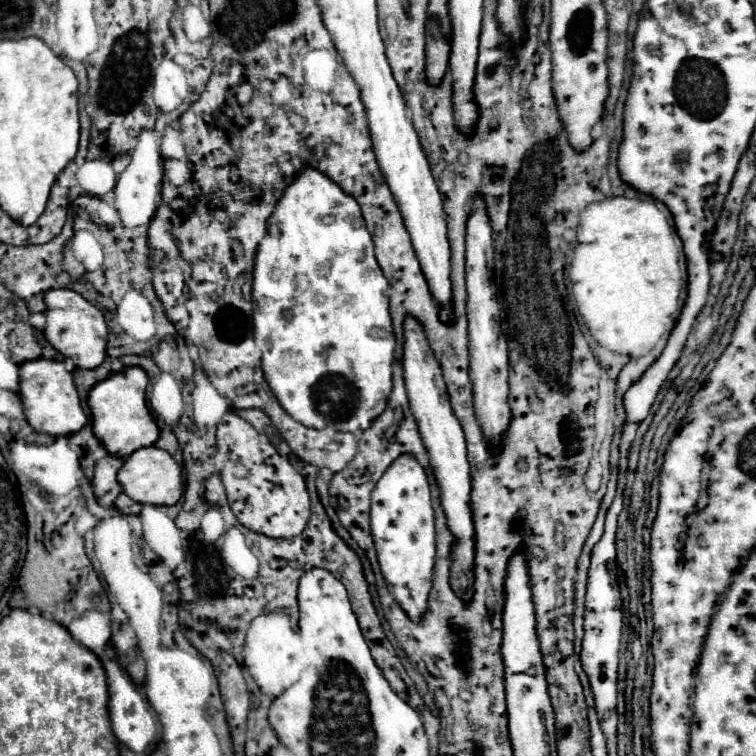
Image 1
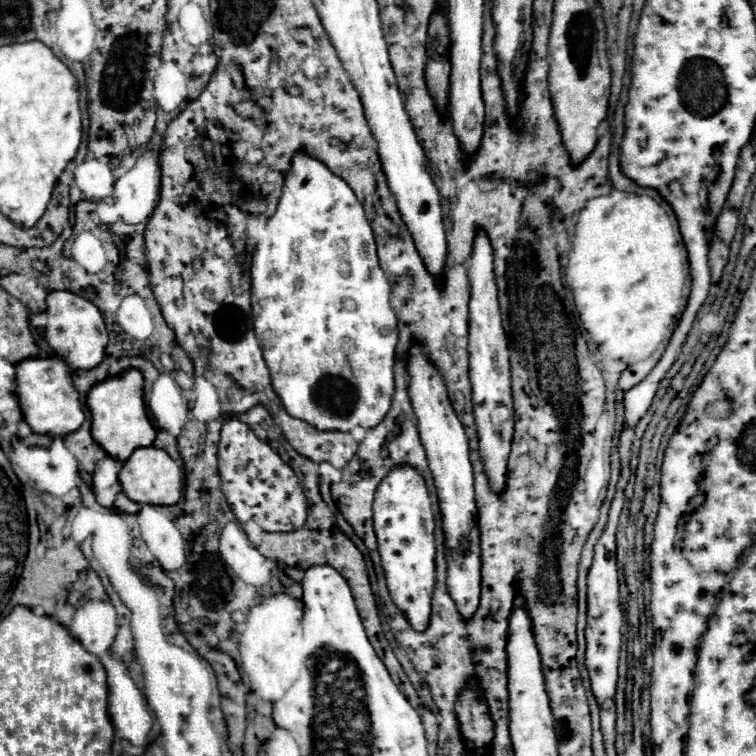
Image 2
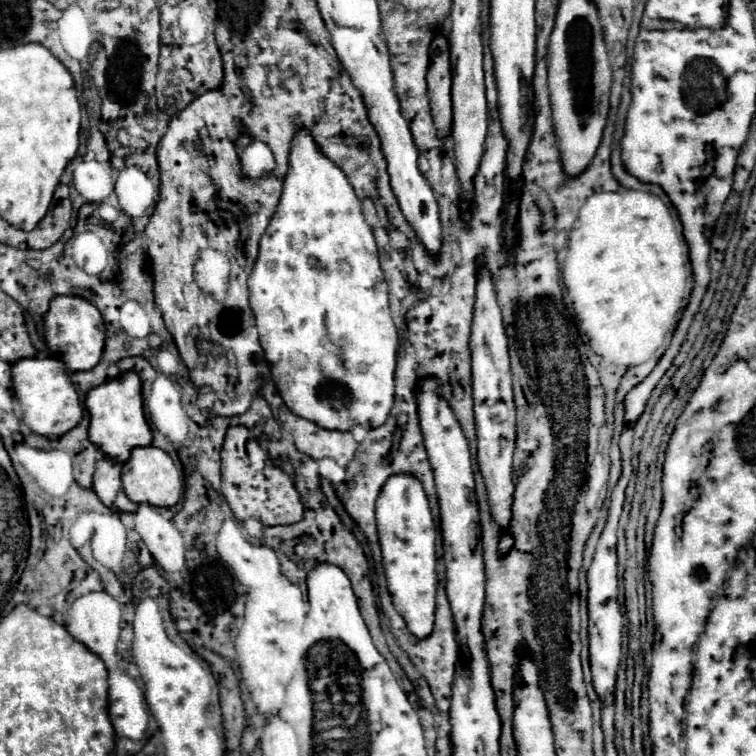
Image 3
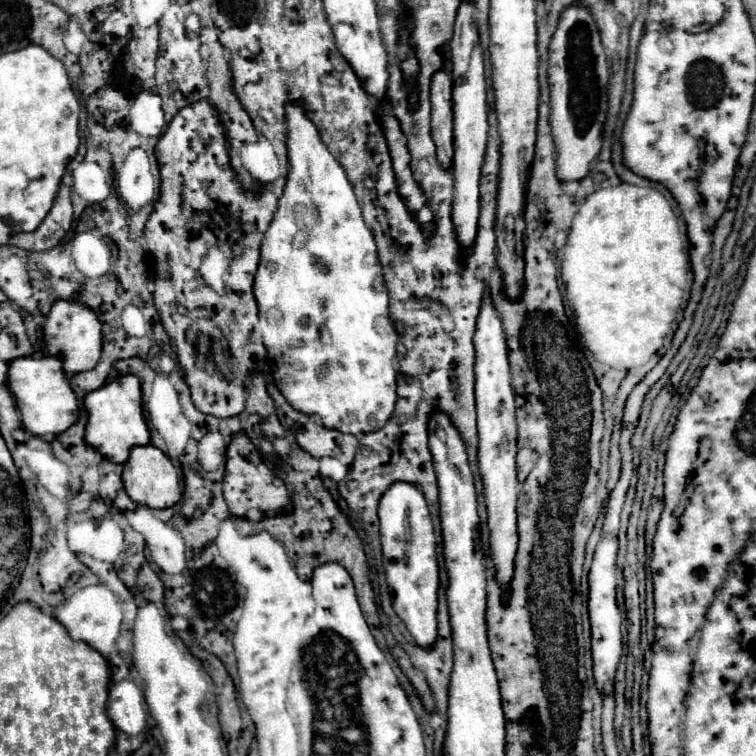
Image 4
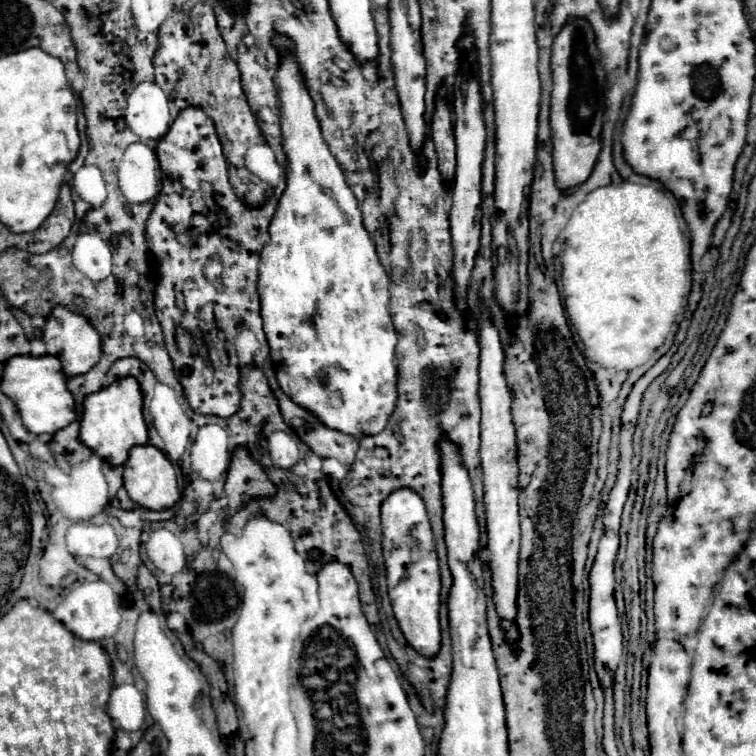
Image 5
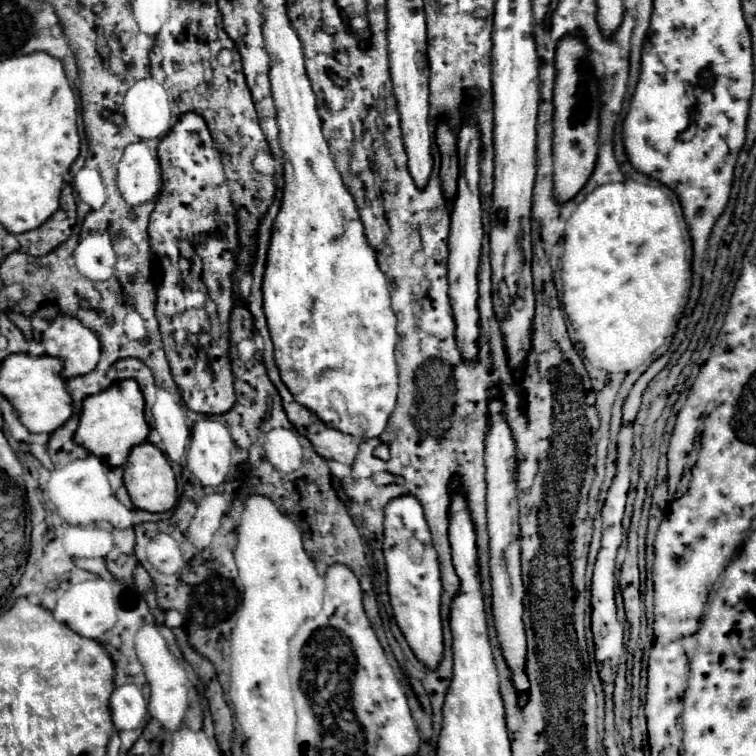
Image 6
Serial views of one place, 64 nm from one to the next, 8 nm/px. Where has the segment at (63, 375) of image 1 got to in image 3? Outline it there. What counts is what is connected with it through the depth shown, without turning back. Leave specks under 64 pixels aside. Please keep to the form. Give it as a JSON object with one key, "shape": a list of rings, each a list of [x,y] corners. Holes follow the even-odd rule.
{"shape":[[[24,358],[12,366],[14,396],[22,408],[24,424],[40,436],[60,438],[82,420],[82,408],[76,390],[70,382],[70,372],[58,358]]]}

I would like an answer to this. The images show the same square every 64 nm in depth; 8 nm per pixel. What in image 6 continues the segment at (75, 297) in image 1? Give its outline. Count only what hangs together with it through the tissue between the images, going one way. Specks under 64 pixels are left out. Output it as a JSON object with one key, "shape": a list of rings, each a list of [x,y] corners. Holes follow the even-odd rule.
{"shape":[[[60,314],[42,334],[42,344],[48,356],[64,362],[62,374],[66,378],[88,374],[100,360],[100,340],[78,318]]]}

